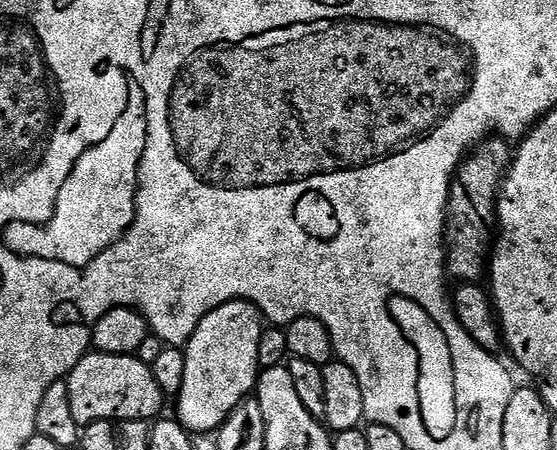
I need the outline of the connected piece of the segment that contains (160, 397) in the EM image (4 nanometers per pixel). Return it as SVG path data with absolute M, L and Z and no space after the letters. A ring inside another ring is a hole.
M92 351L90 354L84 356L81 362L77 362L77 366L71 371L70 376L66 377L66 381L69 386L69 403L73 410L73 418L77 418L77 422L81 426L89 422L97 422L98 420L113 420L116 422L121 420L145 420L151 422L160 415L158 412L162 410L163 403L165 403L165 397L161 390L161 386L157 386L157 378L153 378L153 374L151 373L151 365L141 362L136 355L114 356L113 354Z

